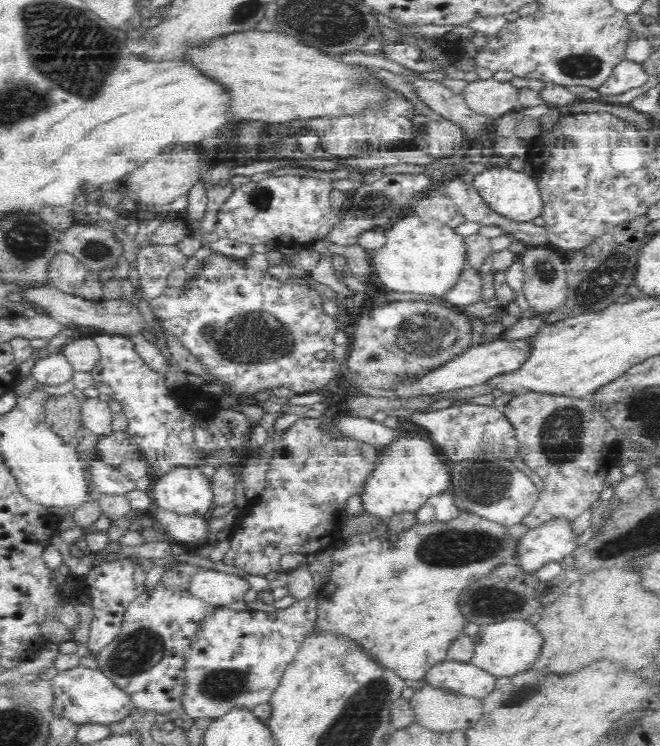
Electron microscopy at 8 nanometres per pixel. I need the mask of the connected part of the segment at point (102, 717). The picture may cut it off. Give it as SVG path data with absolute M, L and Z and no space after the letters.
M74 668L68 672L51 673L51 686L56 695L50 715L64 715L80 724L118 723L136 712L132 695L118 684L115 684L99 668Z

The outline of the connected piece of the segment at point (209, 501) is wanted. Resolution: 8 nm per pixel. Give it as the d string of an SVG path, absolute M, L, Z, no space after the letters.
M174 468L174 471L169 472L168 475L155 478L150 490L157 506L168 512L208 516L216 507L211 480L204 477L202 471L197 468Z

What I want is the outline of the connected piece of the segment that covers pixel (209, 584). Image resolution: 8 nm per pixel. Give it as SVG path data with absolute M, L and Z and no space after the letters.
M206 570L192 578L192 586L188 592L215 605L229 606L232 602L244 600L250 590L252 586L244 577L216 570Z

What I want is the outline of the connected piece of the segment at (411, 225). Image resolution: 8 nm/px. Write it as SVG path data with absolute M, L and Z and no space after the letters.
M414 214L396 222L384 231L387 242L375 251L374 270L379 287L387 291L415 292L444 298L461 280L468 267L465 236L448 223Z

